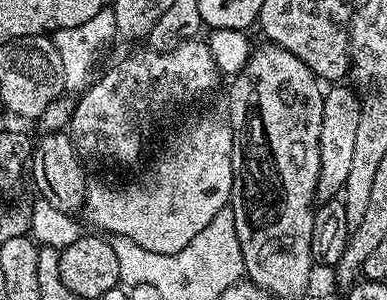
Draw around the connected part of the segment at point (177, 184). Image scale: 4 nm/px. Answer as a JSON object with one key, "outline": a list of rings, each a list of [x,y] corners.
{"outline":[[[223,111],[208,112],[180,128],[176,141],[153,162],[144,180],[128,184],[125,188],[103,188],[89,183],[84,193],[82,216],[93,224],[95,231],[109,237],[125,236],[130,242],[142,246],[142,250],[154,254],[174,254],[190,244],[210,226],[218,210],[229,207],[232,199],[232,128]]]}

